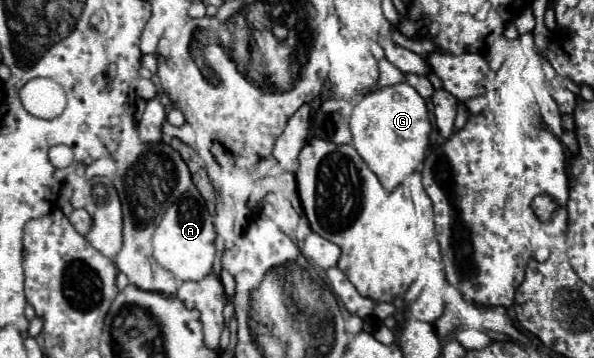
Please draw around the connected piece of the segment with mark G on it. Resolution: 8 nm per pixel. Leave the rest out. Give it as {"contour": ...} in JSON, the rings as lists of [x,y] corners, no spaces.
{"contour":[[[409,83],[379,87],[365,93],[351,113],[353,147],[379,177],[385,189],[395,189],[423,163],[432,128],[425,99]]]}

